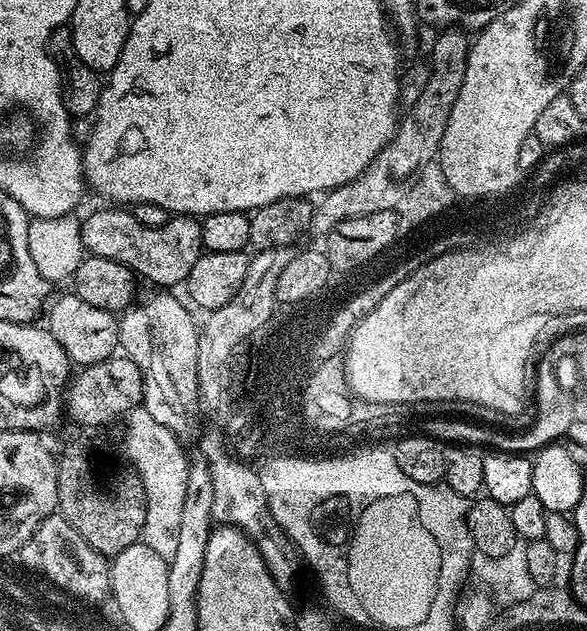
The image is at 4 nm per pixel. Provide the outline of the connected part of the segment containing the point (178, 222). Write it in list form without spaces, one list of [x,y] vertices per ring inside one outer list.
[[[107,205],[104,211],[95,211],[92,215],[82,216],[79,224],[79,233],[83,242],[83,249],[87,255],[96,255],[105,257],[109,261],[117,261],[121,265],[131,268],[140,280],[148,279],[149,282],[155,283],[159,289],[175,289],[178,285],[186,284],[193,265],[203,256],[203,242],[201,241],[201,229],[199,228],[200,220],[189,215],[176,215],[168,218],[165,225],[157,229],[149,229],[137,221],[137,217],[127,209],[119,205]]]

